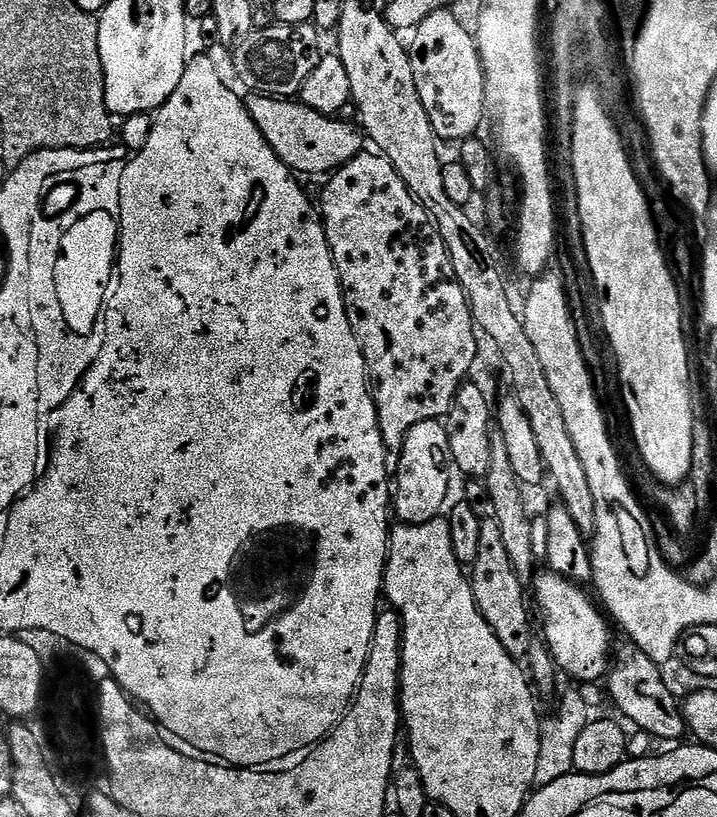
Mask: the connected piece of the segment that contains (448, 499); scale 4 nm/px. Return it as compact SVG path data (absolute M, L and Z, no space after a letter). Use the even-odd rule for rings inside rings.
M427 420L412 429L402 445L404 469L400 472L400 492L398 488L394 512L405 524L431 524L439 521L443 512L451 513L461 503L462 476L454 462L449 429L442 425L435 420Z

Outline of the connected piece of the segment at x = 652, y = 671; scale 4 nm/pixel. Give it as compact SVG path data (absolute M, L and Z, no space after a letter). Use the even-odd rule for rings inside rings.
M632 646L626 648L620 656L620 661L618 659L615 661L606 680L617 710L626 719L633 720L641 733L648 733L657 741L682 739L686 736L686 721L678 710L678 702L672 700L667 689L669 681L664 680L662 668L636 648Z

